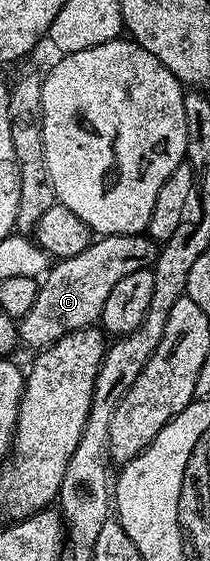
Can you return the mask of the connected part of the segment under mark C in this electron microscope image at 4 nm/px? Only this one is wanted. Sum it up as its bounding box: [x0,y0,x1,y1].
[17,232,158,352]

